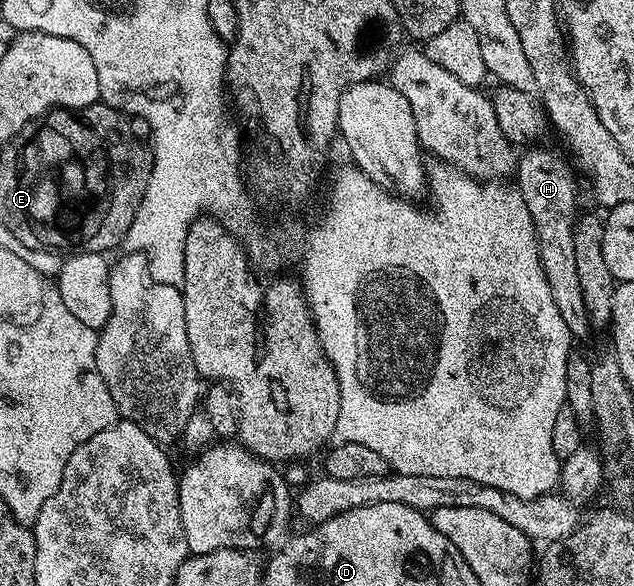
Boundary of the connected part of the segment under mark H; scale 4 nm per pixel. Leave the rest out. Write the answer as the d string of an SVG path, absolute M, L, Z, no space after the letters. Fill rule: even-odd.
M532 145L519 156L514 172L514 185L530 209L530 221L534 221L538 253L542 261L542 273L550 285L550 293L566 327L577 339L584 339L590 332L586 301L582 301L582 284L578 281L578 268L574 262L574 225L578 218L576 211L576 177L568 168L569 160L551 151L548 147Z

